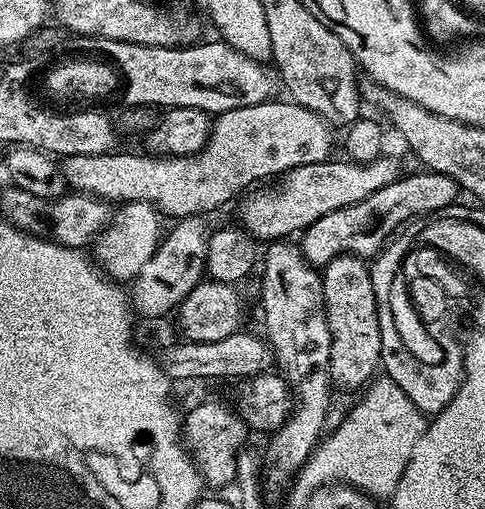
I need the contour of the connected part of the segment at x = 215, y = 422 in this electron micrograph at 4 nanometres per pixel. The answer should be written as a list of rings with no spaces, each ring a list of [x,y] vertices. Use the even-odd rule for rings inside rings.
[[[209,399],[197,404],[188,414],[185,413],[182,424],[182,438],[186,450],[194,457],[194,463],[202,480],[209,486],[223,487],[236,480],[237,457],[249,437],[249,430],[240,414],[217,399]]]

